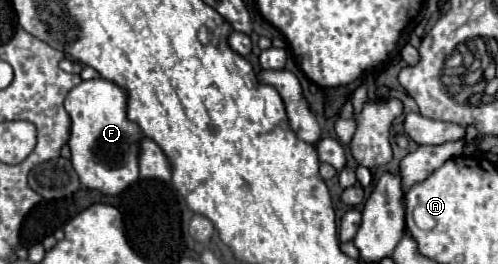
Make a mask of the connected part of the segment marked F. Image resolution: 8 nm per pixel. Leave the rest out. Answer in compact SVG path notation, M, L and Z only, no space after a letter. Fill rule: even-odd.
M104 78L86 80L74 86L64 100L64 108L72 118L68 140L72 152L72 166L84 188L98 190L106 196L120 194L124 188L138 180L140 172L138 154L144 134L136 122L128 120L126 102L126 90Z

